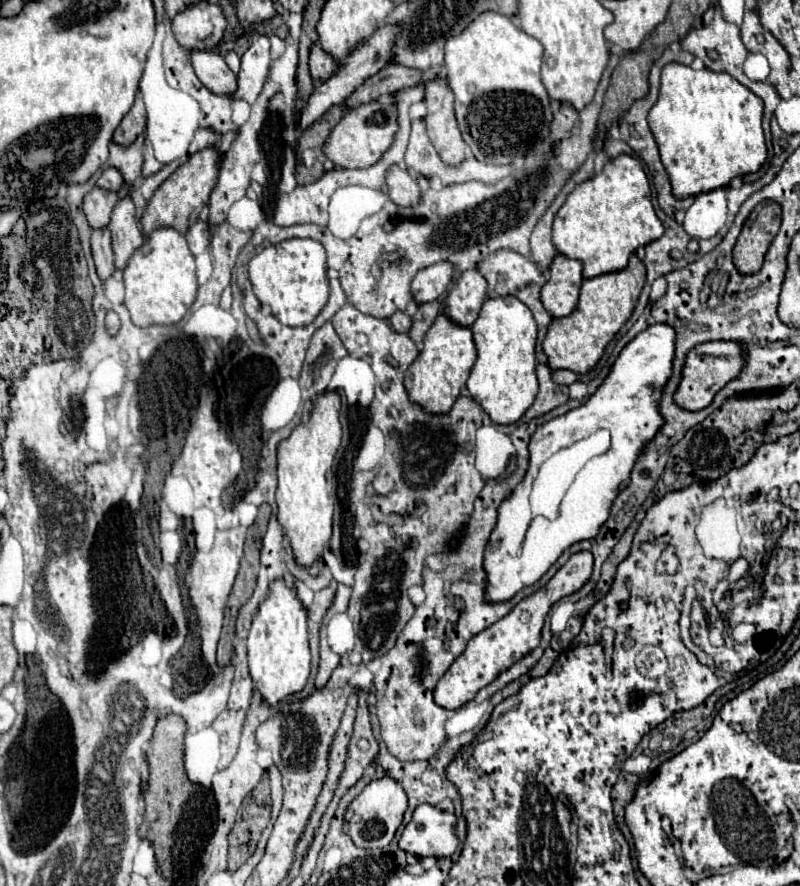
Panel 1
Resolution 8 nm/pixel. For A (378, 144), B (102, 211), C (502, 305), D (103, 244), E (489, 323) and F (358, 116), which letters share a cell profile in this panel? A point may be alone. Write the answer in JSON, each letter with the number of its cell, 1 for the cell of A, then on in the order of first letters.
{"A":1,"B":2,"C":3,"D":4,"E":3,"F":1}

